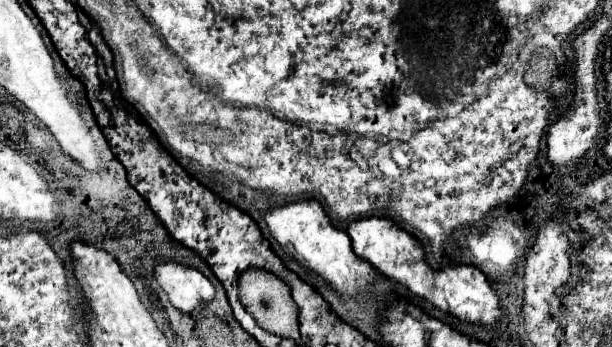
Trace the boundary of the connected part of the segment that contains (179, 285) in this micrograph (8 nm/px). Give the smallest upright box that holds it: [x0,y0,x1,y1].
[154,262,216,314]

